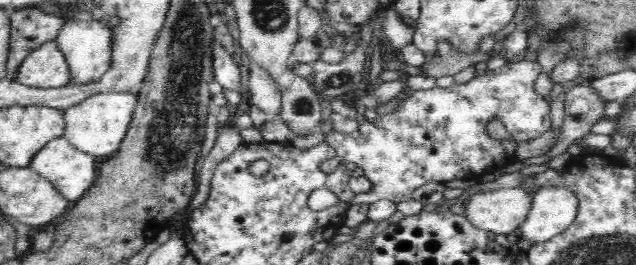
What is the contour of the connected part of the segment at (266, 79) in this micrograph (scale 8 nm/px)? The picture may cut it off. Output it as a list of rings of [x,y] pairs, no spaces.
[[[252,65],[249,73],[251,104],[267,115],[279,114],[282,108],[282,94],[277,83],[259,66]]]

